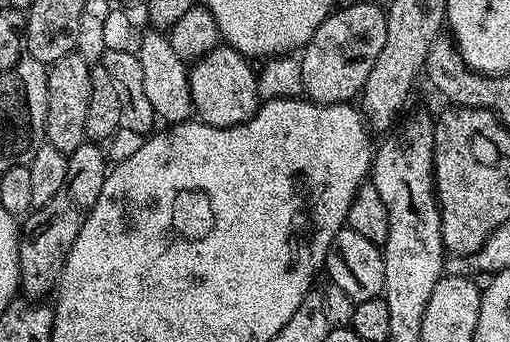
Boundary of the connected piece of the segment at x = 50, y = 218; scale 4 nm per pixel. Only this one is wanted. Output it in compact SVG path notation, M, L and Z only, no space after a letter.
M85 141L82 145L78 145L78 149L74 149L74 153L70 153L67 157L66 181L62 181L62 189L58 189L58 193L54 193L54 197L50 197L50 201L46 201L46 205L35 208L23 220L22 226L19 228L20 291L36 301L47 300L55 292L62 269L66 265L66 257L74 245L74 237L78 237L78 229L82 229L86 217L94 209L94 201L98 201L98 193L102 193L102 185L106 181L110 170L105 148L96 141Z

